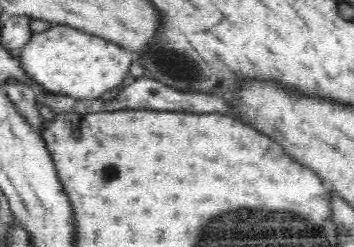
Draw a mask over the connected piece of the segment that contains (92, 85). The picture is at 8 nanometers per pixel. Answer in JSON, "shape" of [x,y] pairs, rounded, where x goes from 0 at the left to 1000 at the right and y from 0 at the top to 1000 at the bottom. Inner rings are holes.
{"shape":[[[186,97],[144,101],[127,130],[90,134],[88,154],[51,202],[54,259],[68,300],[90,332],[133,368],[189,385],[215,401],[277,401],[294,372],[331,348],[350,348],[367,316],[359,300],[364,267],[393,239],[393,223],[370,198],[347,194],[333,170],[302,162],[299,150],[268,146],[234,117],[195,109]]]}

